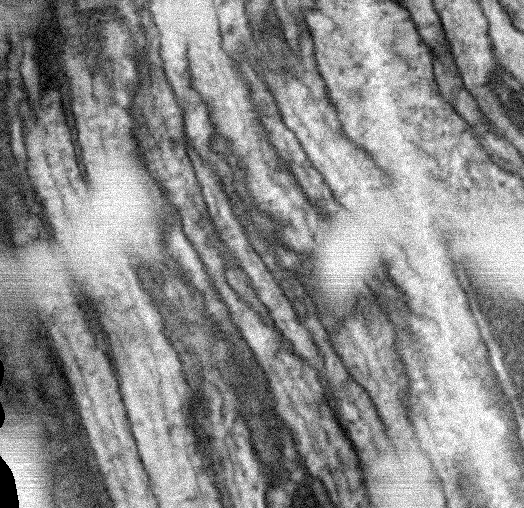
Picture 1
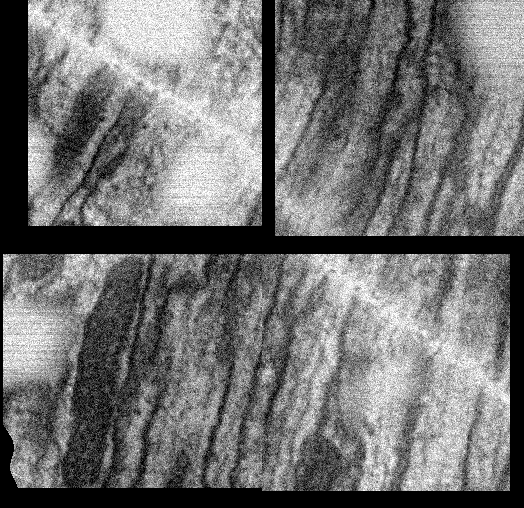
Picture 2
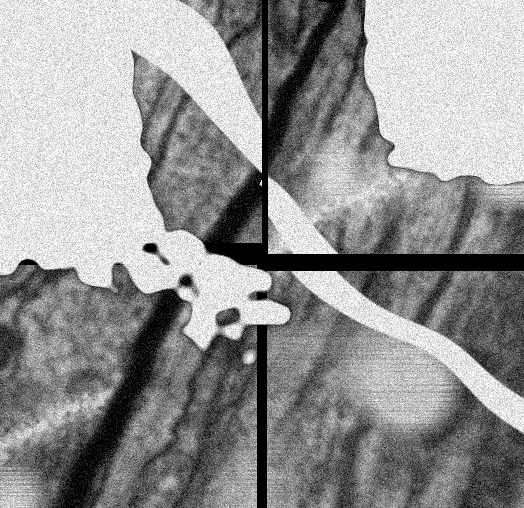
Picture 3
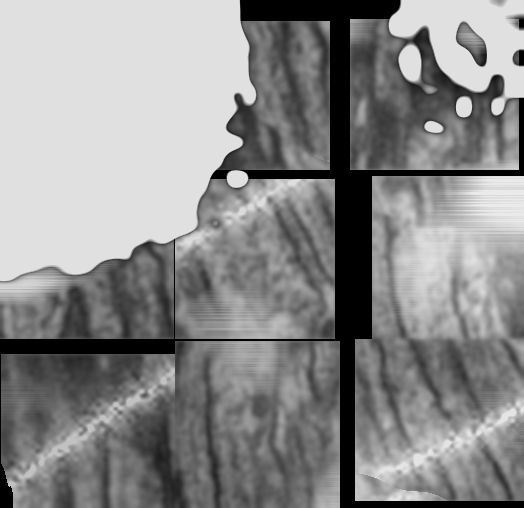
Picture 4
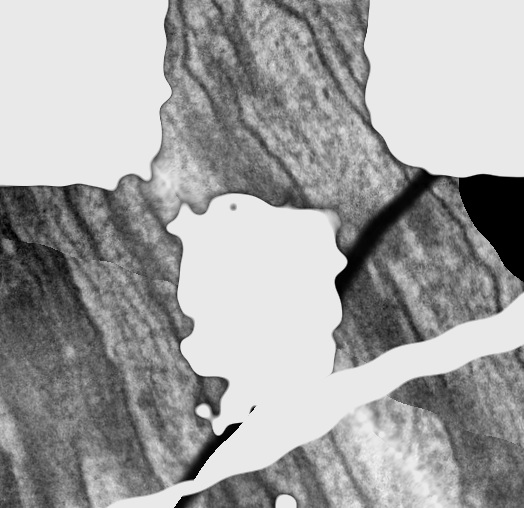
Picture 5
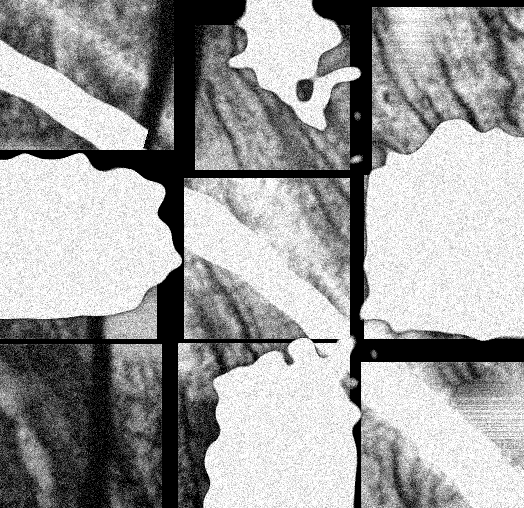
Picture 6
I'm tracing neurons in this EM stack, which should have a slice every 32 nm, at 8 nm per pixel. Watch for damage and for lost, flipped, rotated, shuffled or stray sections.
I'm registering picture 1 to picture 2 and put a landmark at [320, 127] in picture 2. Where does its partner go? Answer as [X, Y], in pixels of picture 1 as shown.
[293, 159]

